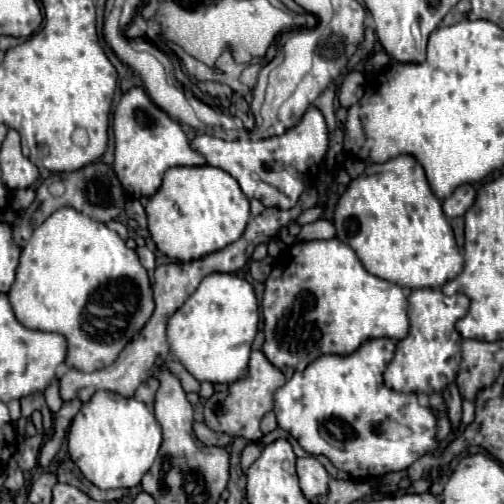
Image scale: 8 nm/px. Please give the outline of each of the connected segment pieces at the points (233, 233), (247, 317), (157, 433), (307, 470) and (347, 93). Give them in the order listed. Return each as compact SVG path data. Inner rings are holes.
M175 166L169 168L163 176L161 188L149 198L149 204L145 206L147 212L147 222L149 222L149 232L153 242L157 244L157 250L163 252L169 258L181 260L181 262L191 262L197 258L203 258L215 250L225 248L227 244L235 242L241 238L245 232L245 226L249 222L249 200L241 192L237 180L229 176L221 168L213 166Z
M209 274L187 302L169 318L167 340L175 358L199 382L231 384L245 376L251 344L257 334L259 304L253 286L235 274Z
M99 390L91 400L83 402L67 434L71 460L79 466L81 474L101 490L139 486L143 474L149 472L157 458L161 442L161 426L147 404L109 390Z
M313 456L297 458L297 476L299 476L301 490L309 500L315 500L315 498L327 494L329 474L317 458L313 458Z
M353 70L353 72L349 72L349 74L345 76L345 80L343 80L343 84L341 84L341 90L339 90L339 102L341 102L343 108L353 106L353 104L361 98L361 94L363 94L363 84L365 84L365 78L363 78L363 74L357 72L357 70Z

